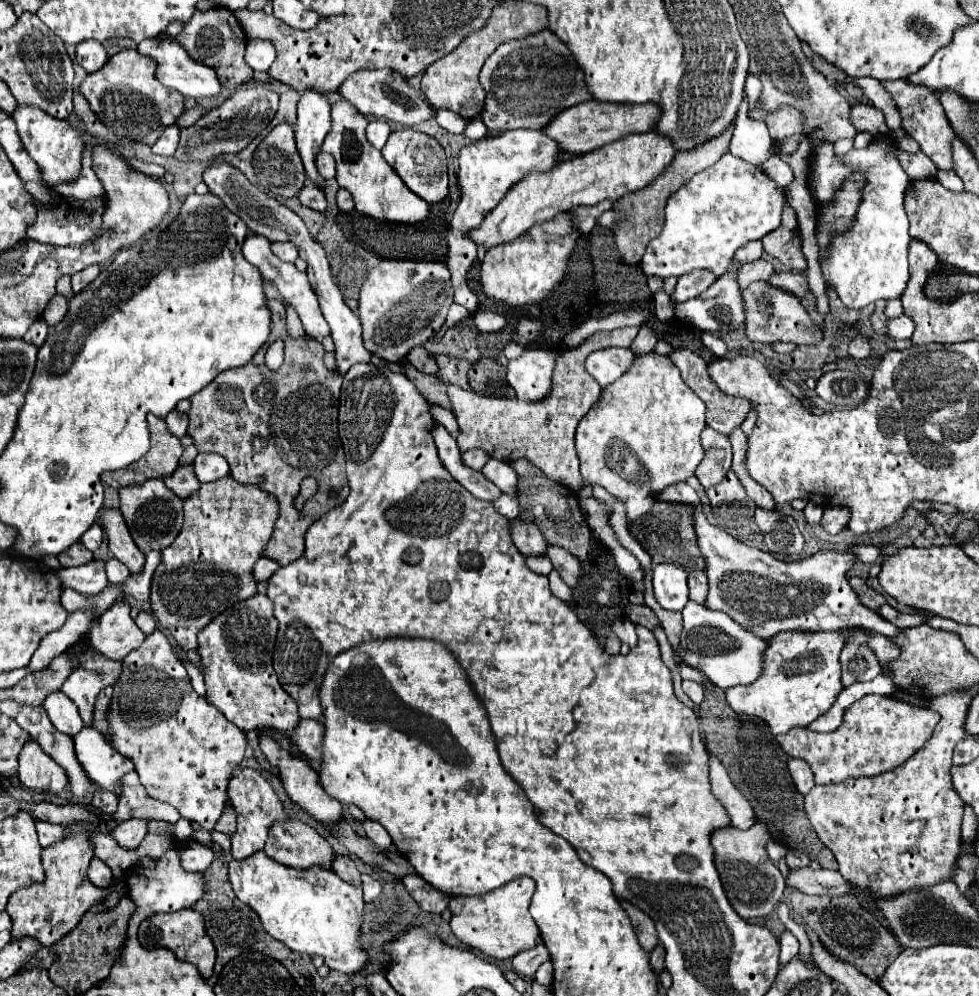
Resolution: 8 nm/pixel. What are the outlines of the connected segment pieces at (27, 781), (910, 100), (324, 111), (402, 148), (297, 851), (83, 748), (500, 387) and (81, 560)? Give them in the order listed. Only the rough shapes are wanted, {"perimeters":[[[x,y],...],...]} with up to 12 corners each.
{"perimeters":[[[34,740],[18,756],[26,788],[60,792],[66,772]],[[906,80],[882,86],[922,152],[952,170],[954,130],[934,92]],[[306,90],[294,133],[306,174],[320,188],[316,156],[328,130],[326,94]],[[402,128],[382,148],[384,160],[422,200],[448,194],[444,148]],[[300,820],[274,822],[264,852],[300,870],[330,868],[328,840]],[[98,730],[74,738],[78,762],[92,784],[120,796],[134,770]],[[494,360],[470,366],[470,388],[484,396],[514,398],[504,366]],[[82,542],[72,544],[58,554],[64,568],[88,564],[94,560]]]}

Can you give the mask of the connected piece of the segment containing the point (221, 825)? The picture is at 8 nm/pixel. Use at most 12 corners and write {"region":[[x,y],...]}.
{"region":[[228,806],[216,830],[232,836],[236,830],[234,808]]}

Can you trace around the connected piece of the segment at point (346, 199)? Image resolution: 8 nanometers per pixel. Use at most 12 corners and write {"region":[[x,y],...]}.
{"region":[[344,188],[338,190],[336,203],[342,212],[354,208],[352,194]]}

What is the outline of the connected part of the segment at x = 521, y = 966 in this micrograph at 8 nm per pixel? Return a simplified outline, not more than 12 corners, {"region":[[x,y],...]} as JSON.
{"region":[[544,944],[512,958],[520,976],[534,978],[540,964],[550,960]]}

